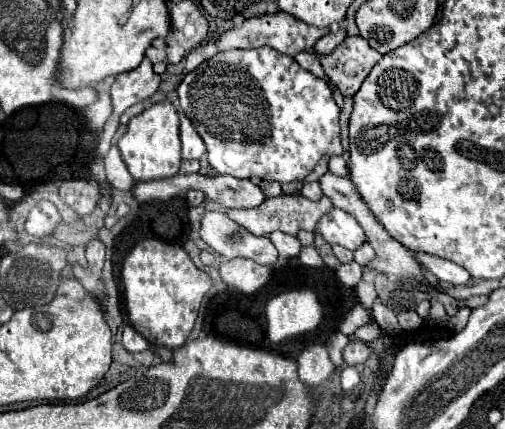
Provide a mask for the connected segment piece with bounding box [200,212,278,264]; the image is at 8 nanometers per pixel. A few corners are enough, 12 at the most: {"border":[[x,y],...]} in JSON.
{"border":[[222,212],[200,236],[226,260],[274,264],[268,236],[252,236]]}

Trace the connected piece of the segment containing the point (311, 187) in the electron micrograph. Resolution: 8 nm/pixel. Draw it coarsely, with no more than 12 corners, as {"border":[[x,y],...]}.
{"border":[[306,182],[302,196],[320,200],[322,190],[318,182]]}

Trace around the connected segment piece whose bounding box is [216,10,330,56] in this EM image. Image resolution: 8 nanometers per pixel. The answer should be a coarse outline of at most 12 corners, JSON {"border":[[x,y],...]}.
{"border":[[286,12],[244,20],[216,40],[216,50],[270,46],[294,56],[328,28]]}

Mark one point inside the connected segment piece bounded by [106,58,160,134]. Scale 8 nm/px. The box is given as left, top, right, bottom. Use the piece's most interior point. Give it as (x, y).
(139, 84)

